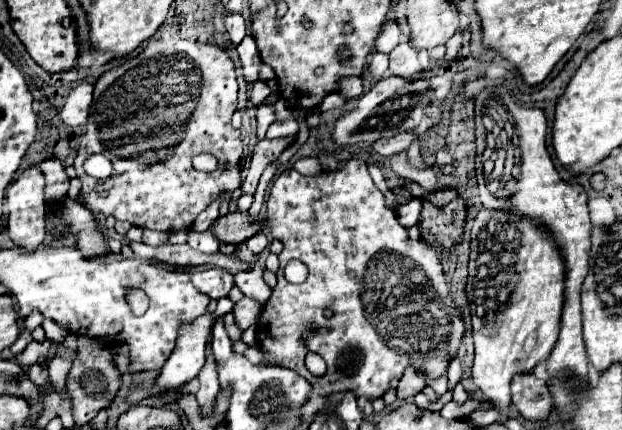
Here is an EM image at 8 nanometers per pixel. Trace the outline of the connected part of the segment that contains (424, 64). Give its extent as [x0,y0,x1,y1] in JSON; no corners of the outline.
[388,42,437,80]

